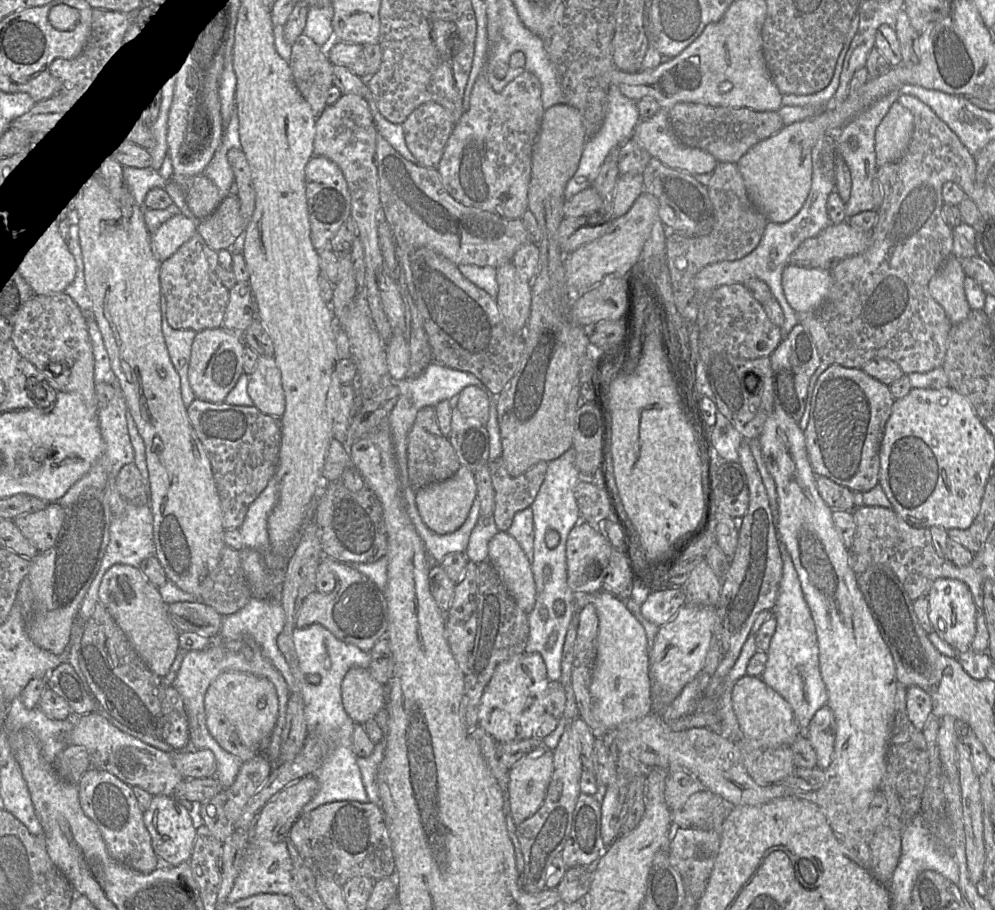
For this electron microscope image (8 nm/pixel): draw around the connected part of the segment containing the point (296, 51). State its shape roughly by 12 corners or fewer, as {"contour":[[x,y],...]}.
{"contour":[[302,34],[289,64],[317,119],[333,86],[326,49]]}

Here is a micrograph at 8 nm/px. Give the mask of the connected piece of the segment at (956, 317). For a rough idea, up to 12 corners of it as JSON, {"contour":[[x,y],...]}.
{"contour":[[950,256],[928,288],[952,325],[972,310],[964,291],[966,274]]}

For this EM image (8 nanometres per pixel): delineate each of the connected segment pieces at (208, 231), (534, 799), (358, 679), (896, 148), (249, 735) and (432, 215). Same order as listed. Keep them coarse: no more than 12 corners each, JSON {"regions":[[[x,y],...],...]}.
{"regions":[[[227,195],[196,231],[218,252],[246,226],[238,196]],[[536,750],[508,774],[516,825],[542,805],[554,754]],[[368,668],[342,681],[346,713],[357,724],[386,706],[386,686]],[[898,100],[876,129],[877,167],[903,157],[914,116]],[[229,671],[204,699],[212,737],[242,762],[278,718],[275,686]],[[377,136],[396,246],[498,268],[533,242],[522,219],[465,206],[437,169]]]}

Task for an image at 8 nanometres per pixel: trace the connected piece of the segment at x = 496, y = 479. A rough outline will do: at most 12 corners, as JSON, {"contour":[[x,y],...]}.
{"contour":[[501,458],[488,461],[493,517],[507,532],[515,514],[530,507],[548,462],[518,477]]}

